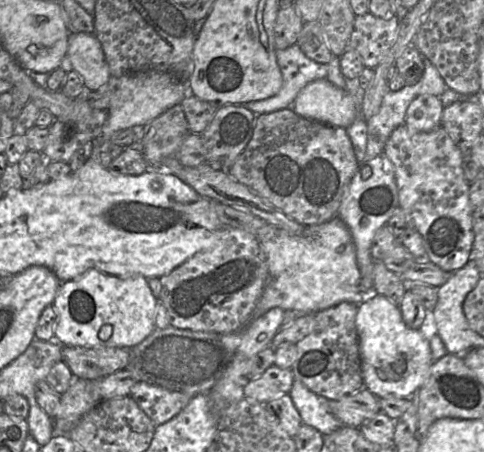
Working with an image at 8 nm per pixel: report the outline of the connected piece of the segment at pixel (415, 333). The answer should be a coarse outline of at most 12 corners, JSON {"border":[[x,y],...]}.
{"border":[[380,294],[358,305],[364,388],[417,395],[429,341]]}

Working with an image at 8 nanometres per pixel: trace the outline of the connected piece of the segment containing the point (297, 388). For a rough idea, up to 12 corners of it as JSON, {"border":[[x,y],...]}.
{"border":[[294,379],[289,395],[303,424],[324,436],[343,426],[329,400]]}

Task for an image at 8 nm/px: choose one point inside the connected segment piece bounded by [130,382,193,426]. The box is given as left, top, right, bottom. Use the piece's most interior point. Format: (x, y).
(161, 405)

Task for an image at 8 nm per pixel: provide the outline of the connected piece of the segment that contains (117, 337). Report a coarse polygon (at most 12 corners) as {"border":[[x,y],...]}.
{"border":[[89,270],[52,304],[62,346],[133,348],[156,329],[147,278]]}

